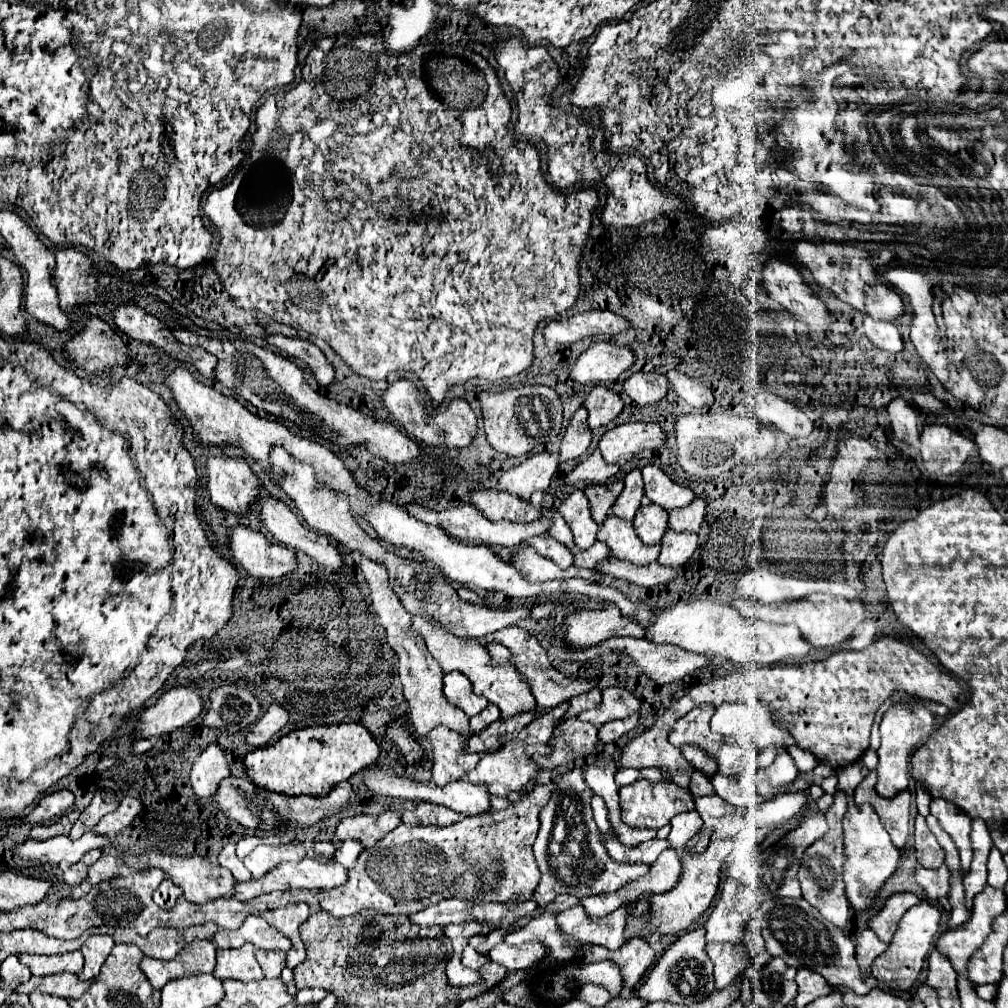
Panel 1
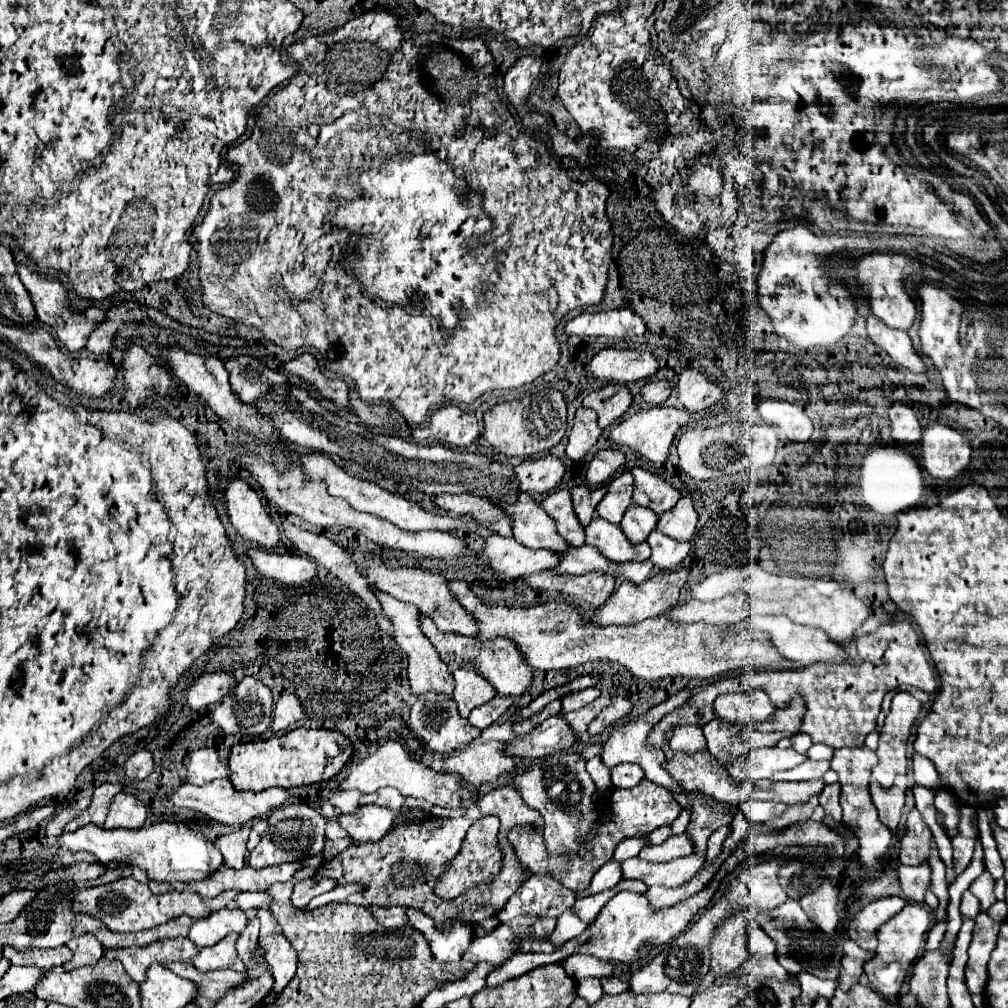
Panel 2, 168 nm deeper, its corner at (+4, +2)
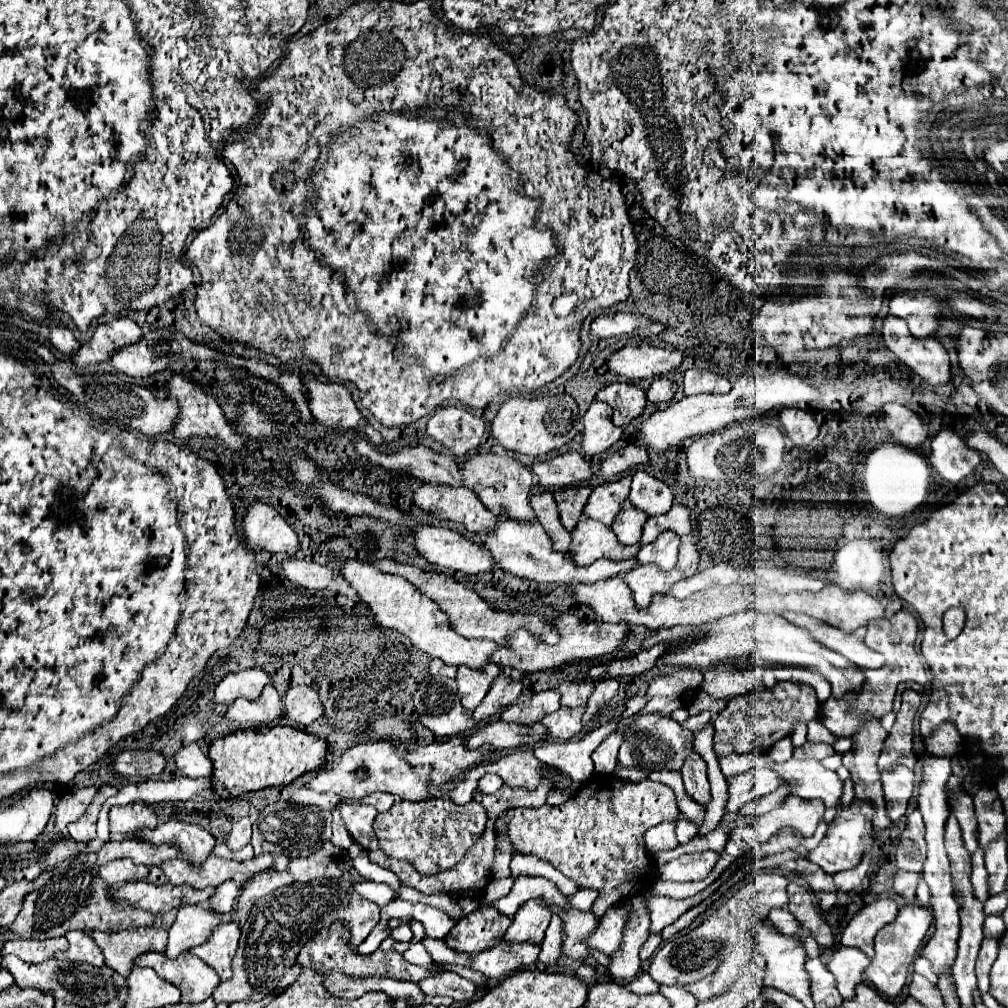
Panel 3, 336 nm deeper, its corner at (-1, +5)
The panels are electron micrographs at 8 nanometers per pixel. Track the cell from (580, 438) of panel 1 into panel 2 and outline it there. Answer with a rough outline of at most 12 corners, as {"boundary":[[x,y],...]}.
{"boundary":[[579,407],[565,453],[581,461],[601,429],[593,409]]}

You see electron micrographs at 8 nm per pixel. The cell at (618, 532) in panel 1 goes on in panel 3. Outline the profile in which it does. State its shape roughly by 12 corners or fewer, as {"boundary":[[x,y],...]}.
{"boundary":[[580,518],[566,556],[576,566],[600,558],[630,560],[640,544],[624,546],[612,528]]}

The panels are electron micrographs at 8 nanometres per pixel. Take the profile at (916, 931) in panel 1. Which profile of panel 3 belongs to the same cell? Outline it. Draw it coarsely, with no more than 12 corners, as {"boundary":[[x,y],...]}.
{"boundary":[[902,906],[874,940],[870,984],[896,998],[932,912]]}

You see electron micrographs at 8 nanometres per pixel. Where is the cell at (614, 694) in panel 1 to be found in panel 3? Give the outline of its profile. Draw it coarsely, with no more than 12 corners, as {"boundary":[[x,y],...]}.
{"boundary":[[564,708],[540,720],[554,740],[582,730],[584,708]]}

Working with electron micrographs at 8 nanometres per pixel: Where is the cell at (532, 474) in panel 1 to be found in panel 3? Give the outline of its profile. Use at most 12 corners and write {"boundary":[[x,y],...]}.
{"boundary":[[578,452],[534,462],[546,490],[574,486],[594,474]]}

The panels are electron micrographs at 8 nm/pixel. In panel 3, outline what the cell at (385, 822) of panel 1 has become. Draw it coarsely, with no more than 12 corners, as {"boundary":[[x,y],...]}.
{"boundary":[[338,804],[346,830],[364,850],[378,850],[376,808]]}

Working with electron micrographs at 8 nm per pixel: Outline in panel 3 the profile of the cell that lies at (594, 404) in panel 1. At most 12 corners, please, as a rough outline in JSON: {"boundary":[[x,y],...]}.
{"boundary":[[610,384],[596,394],[626,426],[644,412],[636,384]]}

